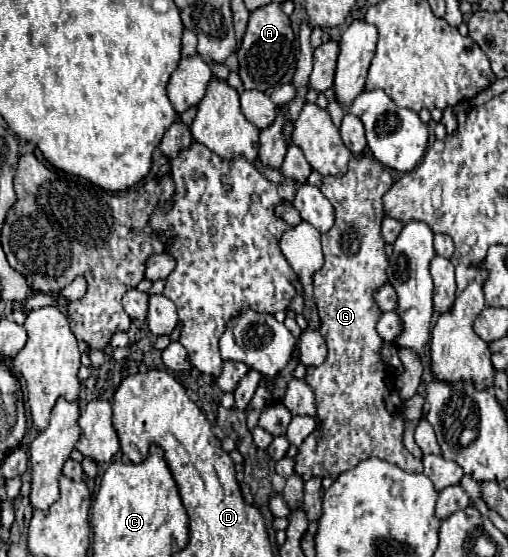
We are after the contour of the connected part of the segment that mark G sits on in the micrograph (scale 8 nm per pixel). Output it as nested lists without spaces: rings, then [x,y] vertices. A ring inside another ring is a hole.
[[[365,155],[361,159],[351,159],[349,169],[341,177],[327,175],[323,177],[321,193],[331,201],[335,207],[335,225],[329,233],[323,235],[323,255],[325,265],[313,275],[313,297],[319,311],[319,329],[327,341],[329,355],[321,367],[307,367],[303,381],[315,393],[315,407],[317,407],[317,429],[301,443],[295,455],[295,473],[303,477],[303,481],[311,477],[333,477],[337,479],[343,471],[353,469],[365,457],[379,457],[389,463],[395,463],[407,473],[423,473],[423,463],[415,459],[403,445],[403,431],[405,431],[405,417],[399,413],[389,413],[385,409],[385,401],[391,395],[387,365],[381,357],[383,339],[379,337],[375,325],[381,317],[381,309],[375,303],[375,293],[387,283],[387,255],[385,243],[381,237],[381,221],[385,217],[383,211],[383,195],[393,185],[389,167],[381,165],[377,159]]]

